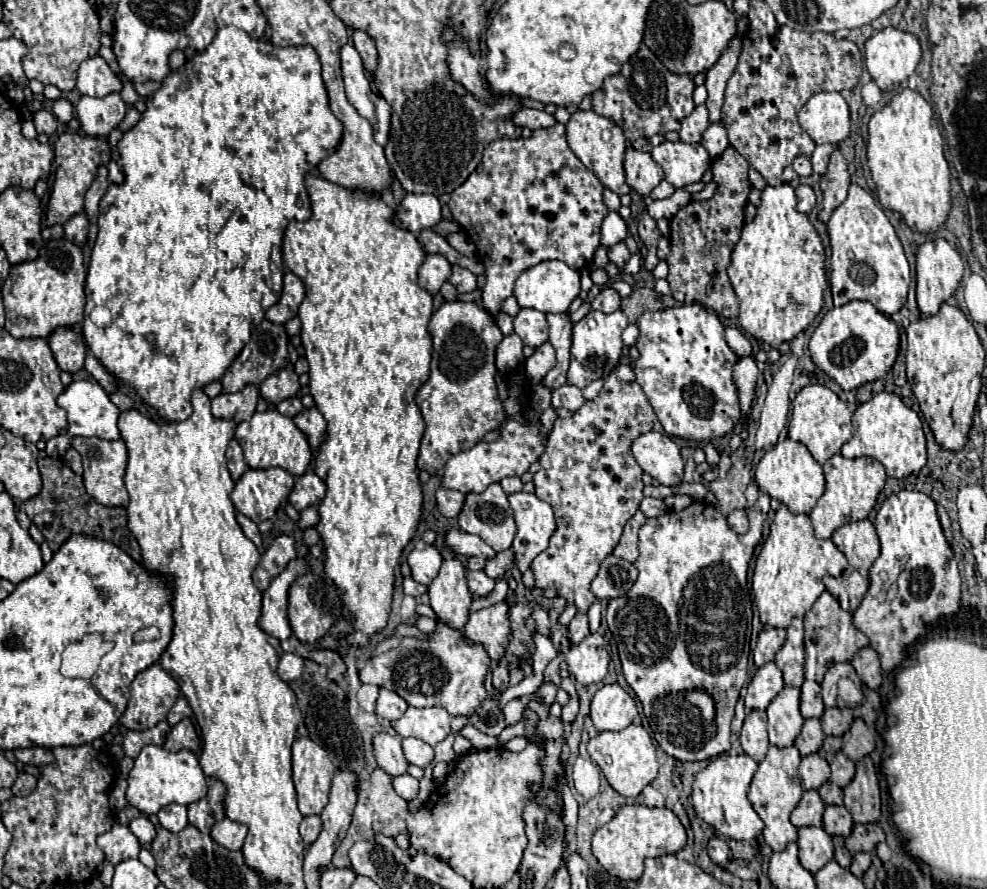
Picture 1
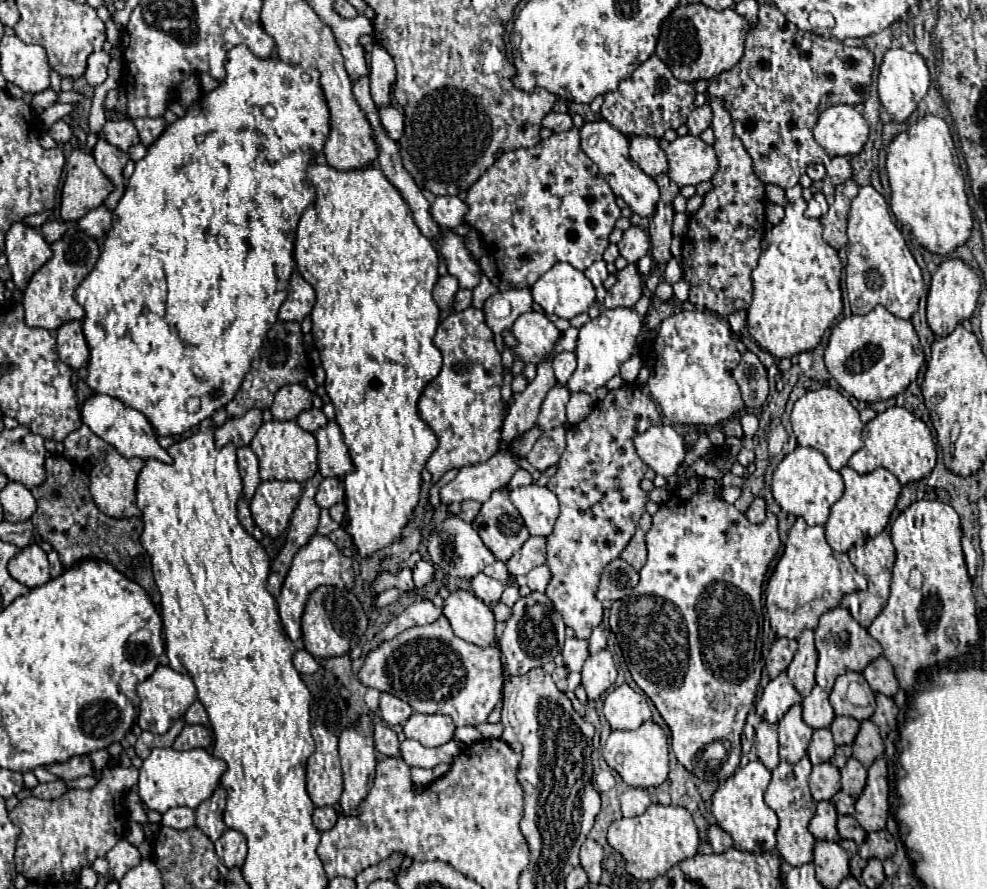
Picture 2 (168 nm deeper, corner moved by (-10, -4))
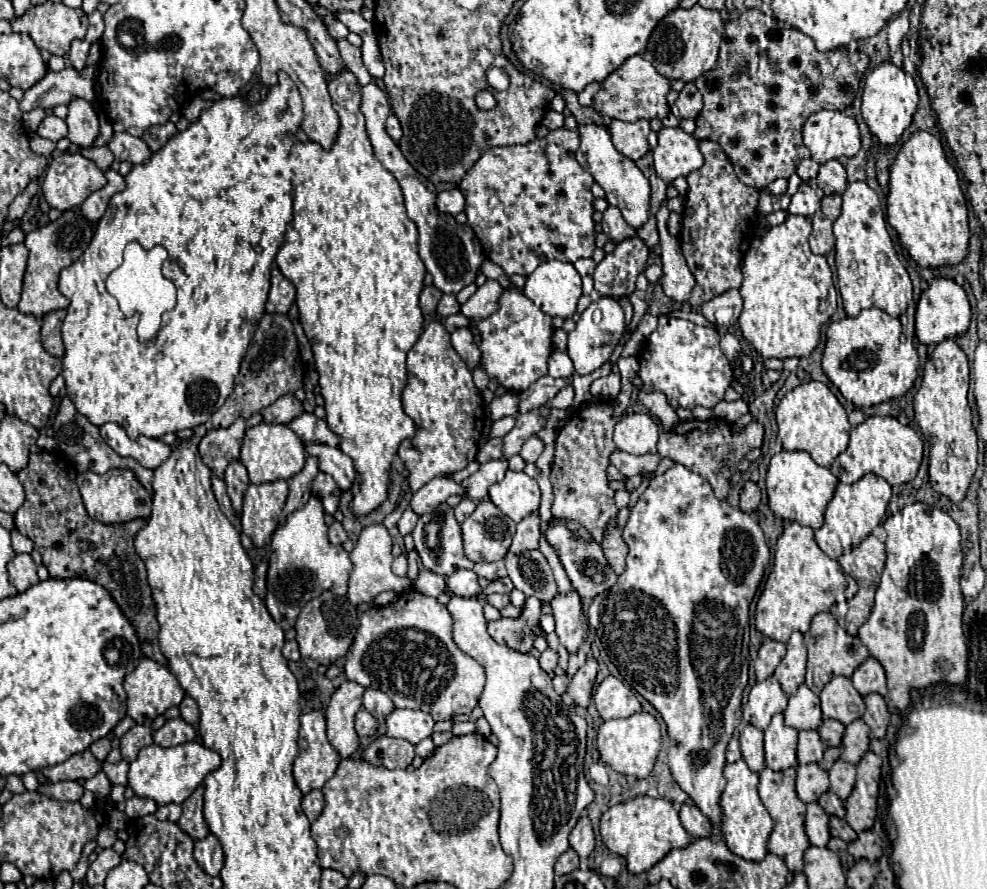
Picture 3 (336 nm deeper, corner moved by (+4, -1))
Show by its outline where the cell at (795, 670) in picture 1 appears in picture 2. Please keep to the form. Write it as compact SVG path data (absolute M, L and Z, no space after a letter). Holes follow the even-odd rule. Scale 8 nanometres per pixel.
M806 628L798 638L798 650L794 654L792 664L788 666L788 678L792 680L794 688L808 696L814 688L814 672L816 672L816 648L814 648L814 632Z

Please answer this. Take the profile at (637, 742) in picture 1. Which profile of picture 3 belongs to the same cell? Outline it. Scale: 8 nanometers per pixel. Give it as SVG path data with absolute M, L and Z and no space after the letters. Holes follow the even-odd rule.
M640 711L626 719L608 719L598 729L598 751L602 755L602 761L626 777L636 777L636 779L648 777L650 771L654 769L660 747L662 747L660 725L646 711Z

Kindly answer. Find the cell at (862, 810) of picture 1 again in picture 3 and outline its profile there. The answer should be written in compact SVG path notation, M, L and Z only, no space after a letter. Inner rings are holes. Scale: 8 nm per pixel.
M868 751L862 761L858 763L858 777L852 795L846 799L846 823L856 831L862 833L872 829L876 817L876 803L878 803L878 787L880 787L880 767L882 759Z

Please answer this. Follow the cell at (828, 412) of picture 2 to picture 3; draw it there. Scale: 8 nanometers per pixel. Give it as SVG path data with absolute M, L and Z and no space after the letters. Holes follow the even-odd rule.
M818 381L802 383L786 393L776 407L776 423L778 439L782 441L782 447L786 451L806 451L822 467L830 467L832 461L848 447L848 437L852 429L848 423L848 415L836 395Z

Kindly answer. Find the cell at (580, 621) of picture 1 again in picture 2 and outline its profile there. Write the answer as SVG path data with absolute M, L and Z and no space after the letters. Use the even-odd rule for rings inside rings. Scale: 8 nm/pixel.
M566 638L562 656L564 656L564 666L568 672L580 672L584 660L588 658L588 640Z

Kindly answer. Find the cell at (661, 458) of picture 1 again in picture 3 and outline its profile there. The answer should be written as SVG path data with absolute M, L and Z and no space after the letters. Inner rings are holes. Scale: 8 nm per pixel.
M628 413L616 423L614 443L618 451L630 455L656 453L658 427L646 413Z

